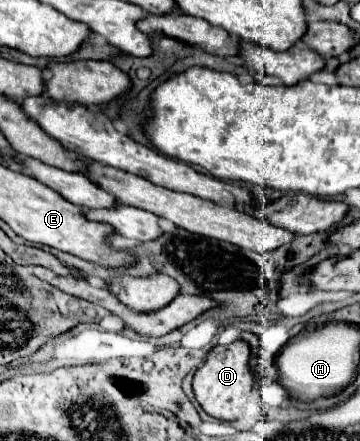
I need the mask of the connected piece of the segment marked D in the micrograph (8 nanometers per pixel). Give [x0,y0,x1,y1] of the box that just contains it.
[193,340,255,420]

